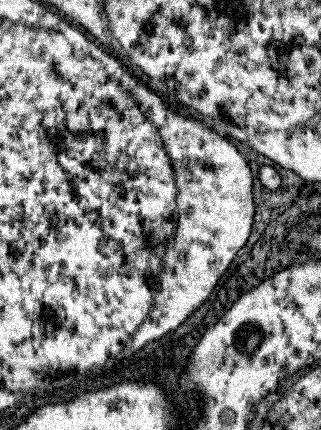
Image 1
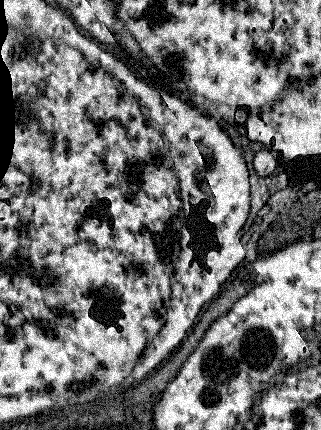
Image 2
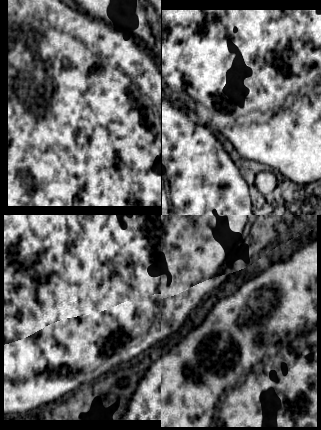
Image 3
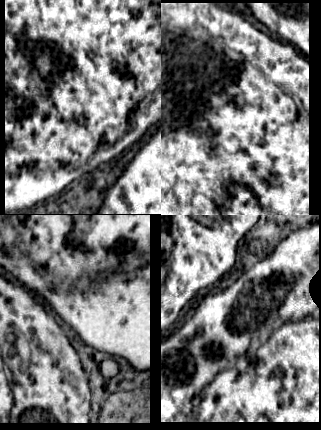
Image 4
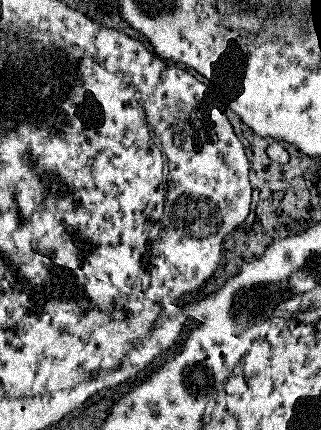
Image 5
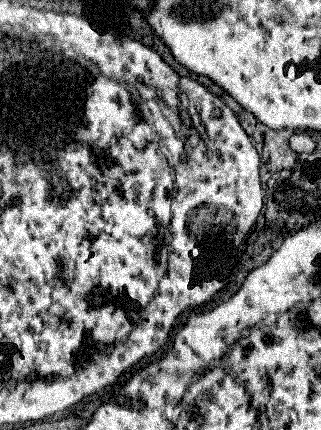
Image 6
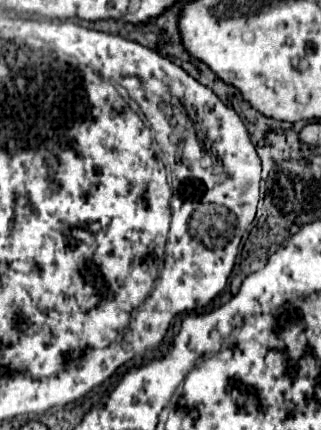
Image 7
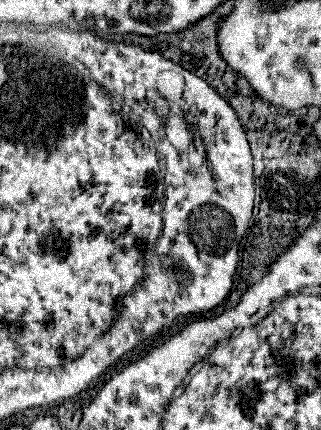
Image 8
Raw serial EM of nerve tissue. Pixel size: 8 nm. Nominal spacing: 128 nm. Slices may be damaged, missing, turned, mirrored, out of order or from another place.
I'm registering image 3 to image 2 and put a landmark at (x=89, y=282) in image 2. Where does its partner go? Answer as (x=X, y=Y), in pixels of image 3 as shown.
(x=75, y=269)

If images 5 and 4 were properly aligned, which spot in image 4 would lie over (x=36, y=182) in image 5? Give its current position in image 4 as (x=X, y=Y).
(x=192, y=189)

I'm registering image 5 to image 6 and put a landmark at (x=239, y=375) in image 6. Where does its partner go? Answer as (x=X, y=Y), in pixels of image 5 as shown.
(x=248, y=377)

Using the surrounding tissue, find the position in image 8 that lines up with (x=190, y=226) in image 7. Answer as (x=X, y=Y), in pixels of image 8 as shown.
(x=188, y=227)

